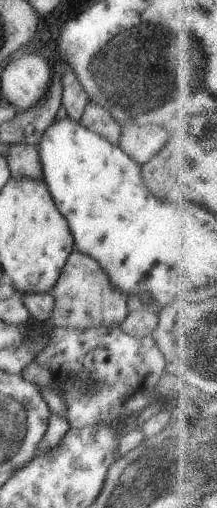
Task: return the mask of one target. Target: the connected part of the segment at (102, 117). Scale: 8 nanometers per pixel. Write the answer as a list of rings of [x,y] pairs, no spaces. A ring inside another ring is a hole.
[[[90,101],[80,123],[91,132],[108,140],[112,145],[119,146],[122,126],[112,120],[107,109],[100,108]]]

